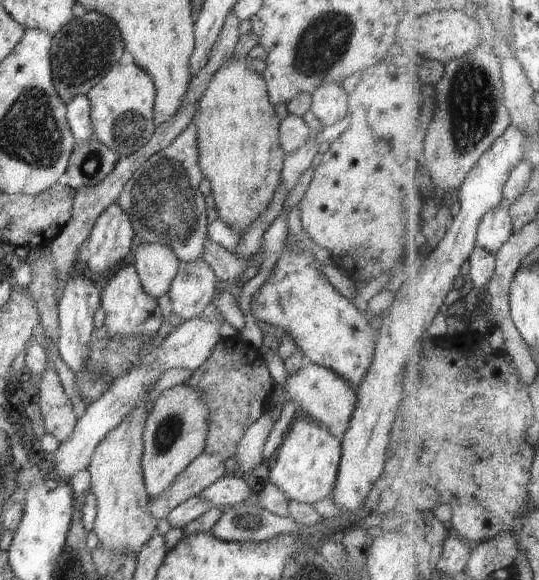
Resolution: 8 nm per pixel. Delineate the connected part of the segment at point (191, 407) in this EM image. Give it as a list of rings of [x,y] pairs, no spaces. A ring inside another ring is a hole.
[[[184,384],[161,392],[153,410],[148,414],[142,437],[143,453],[140,464],[145,489],[151,500],[155,500],[157,496],[161,498],[163,492],[167,492],[167,488],[171,488],[177,480],[177,476],[205,451],[206,439],[207,404],[197,388]]]

